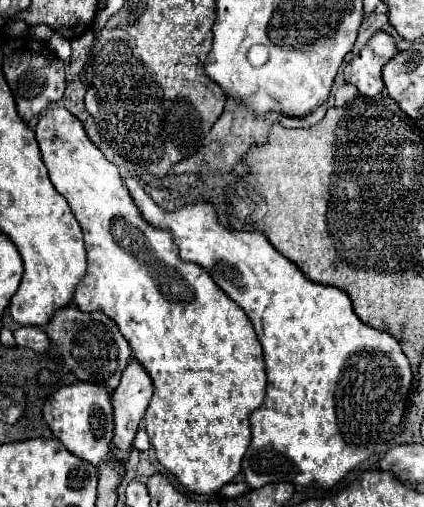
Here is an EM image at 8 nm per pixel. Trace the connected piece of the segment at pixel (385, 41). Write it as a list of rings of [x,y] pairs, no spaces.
[[[377,31],[367,45],[345,65],[345,79],[353,83],[361,95],[373,97],[383,91],[381,69],[397,53],[393,37]]]

